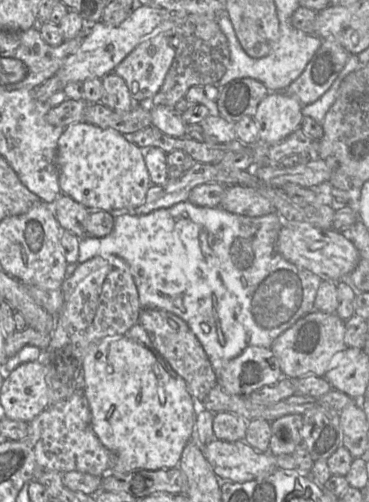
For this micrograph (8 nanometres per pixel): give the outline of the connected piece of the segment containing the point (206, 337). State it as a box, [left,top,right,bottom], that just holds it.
[66,201,322,374]

